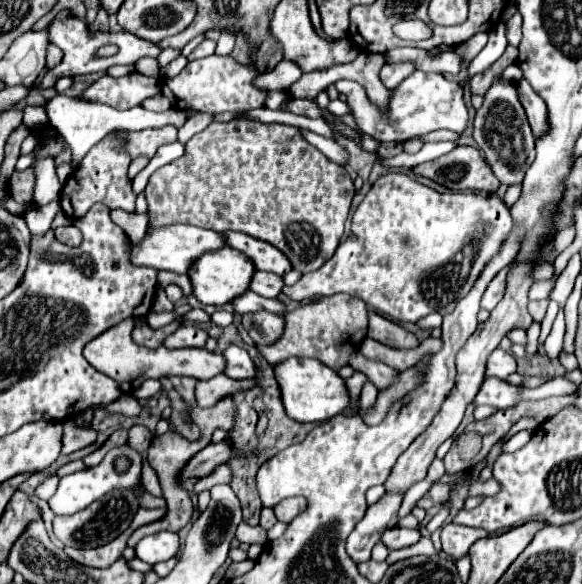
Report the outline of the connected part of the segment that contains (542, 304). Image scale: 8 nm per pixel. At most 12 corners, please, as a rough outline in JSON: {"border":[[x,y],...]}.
{"border":[[530,301],[528,311],[534,321],[542,321],[548,301]]}

